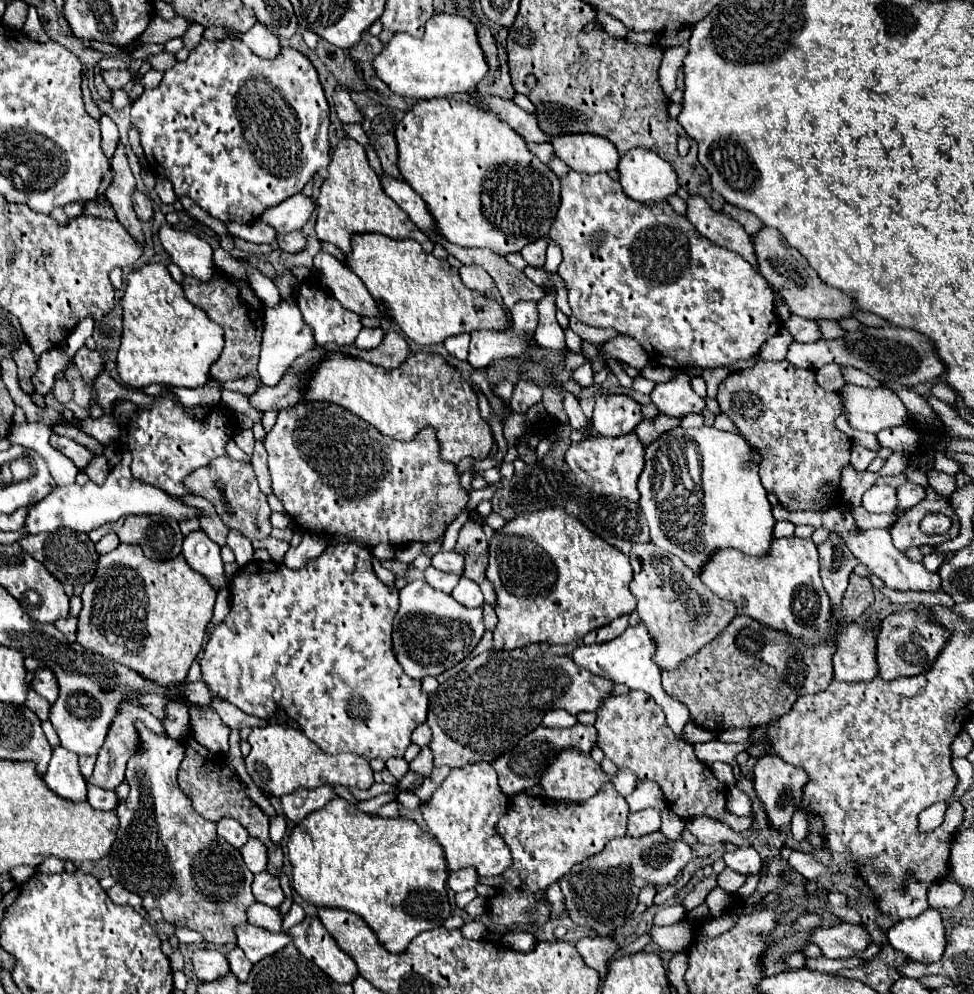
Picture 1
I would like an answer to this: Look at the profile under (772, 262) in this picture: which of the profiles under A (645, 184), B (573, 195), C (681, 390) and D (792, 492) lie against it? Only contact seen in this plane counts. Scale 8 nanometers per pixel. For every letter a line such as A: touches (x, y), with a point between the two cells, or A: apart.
A: apart
B: touches (764, 277)
C: apart
D: apart

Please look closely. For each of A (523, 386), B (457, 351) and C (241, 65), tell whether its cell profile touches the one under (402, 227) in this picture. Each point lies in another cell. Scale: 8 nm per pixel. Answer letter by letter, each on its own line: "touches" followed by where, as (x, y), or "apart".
A: apart
B: apart
C: touches (330, 159)

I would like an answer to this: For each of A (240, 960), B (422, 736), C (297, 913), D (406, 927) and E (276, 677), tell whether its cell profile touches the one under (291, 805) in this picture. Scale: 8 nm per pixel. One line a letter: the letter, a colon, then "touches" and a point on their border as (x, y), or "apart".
A: apart
B: apart
C: apart
D: touches (316, 810)
E: apart

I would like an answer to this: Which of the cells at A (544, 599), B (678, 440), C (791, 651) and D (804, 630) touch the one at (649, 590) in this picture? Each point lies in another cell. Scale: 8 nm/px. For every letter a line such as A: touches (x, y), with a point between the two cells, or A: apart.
A: touches (631, 581)
B: touches (675, 556)
C: touches (702, 646)
D: touches (726, 599)

